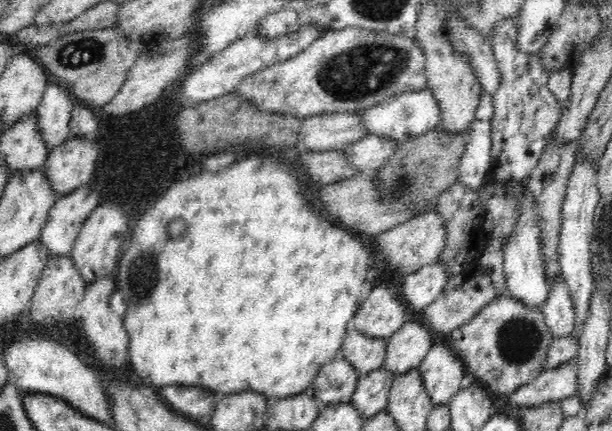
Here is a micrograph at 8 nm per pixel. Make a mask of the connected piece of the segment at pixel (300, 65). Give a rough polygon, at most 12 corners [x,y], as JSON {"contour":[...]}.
{"contour":[[346,27],[246,76],[262,112],[360,112],[426,89],[412,34]]}

